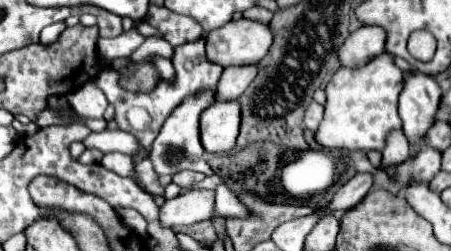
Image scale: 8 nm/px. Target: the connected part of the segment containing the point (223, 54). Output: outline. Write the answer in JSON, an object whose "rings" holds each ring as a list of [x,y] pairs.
{"rings":[[[238,19],[206,35],[206,55],[218,65],[256,65],[270,49],[274,35],[270,25]]]}

